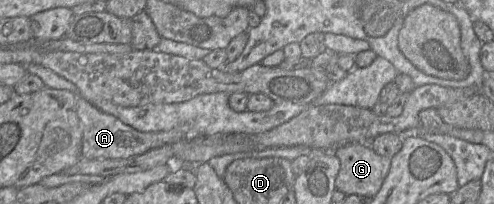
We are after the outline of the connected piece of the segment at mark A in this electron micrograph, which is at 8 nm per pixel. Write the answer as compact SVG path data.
M79 96L77 114L82 124L82 159L126 159L186 138L181 131L141 132L105 113L88 100Z

